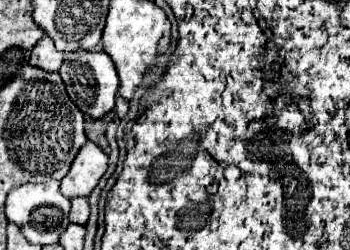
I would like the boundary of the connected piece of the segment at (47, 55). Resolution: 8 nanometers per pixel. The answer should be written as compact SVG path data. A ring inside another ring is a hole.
M44 36L44 38L36 44L36 48L32 50L32 56L30 56L28 62L30 62L32 66L40 68L40 70L58 72L60 66L62 66L62 62L64 62L64 52L58 52L58 50L54 48L54 42L52 42L48 36Z

